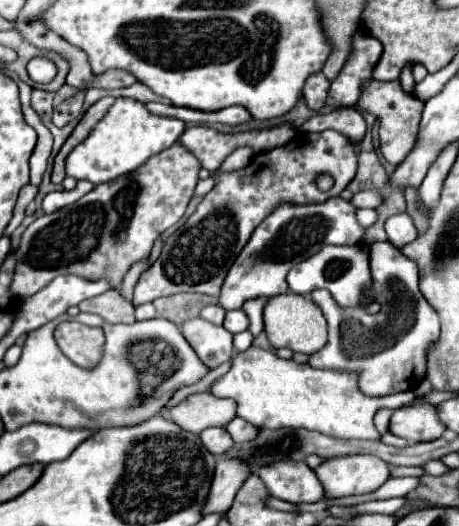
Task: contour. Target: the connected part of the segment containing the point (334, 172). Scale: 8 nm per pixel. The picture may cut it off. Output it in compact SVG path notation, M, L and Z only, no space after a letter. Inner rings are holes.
M326 130L318 134L296 134L286 146L274 148L254 156L254 160L236 172L216 174L218 184L204 196L196 212L186 220L180 232L172 234L158 256L158 260L140 276L134 290L134 304L154 302L154 298L178 294L178 292L200 292L218 296L222 282L240 254L240 250L250 240L254 228L270 216L280 204L318 204L326 202L350 184L356 174L358 156L354 144L336 130ZM328 174L334 178L334 186L322 192L316 186L316 178Z

